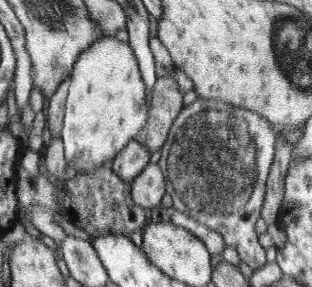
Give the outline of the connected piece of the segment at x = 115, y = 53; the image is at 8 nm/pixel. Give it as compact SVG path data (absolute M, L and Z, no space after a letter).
M102 35L81 51L70 75L60 139L64 157L84 175L112 160L142 131L149 119L140 63L130 44Z

